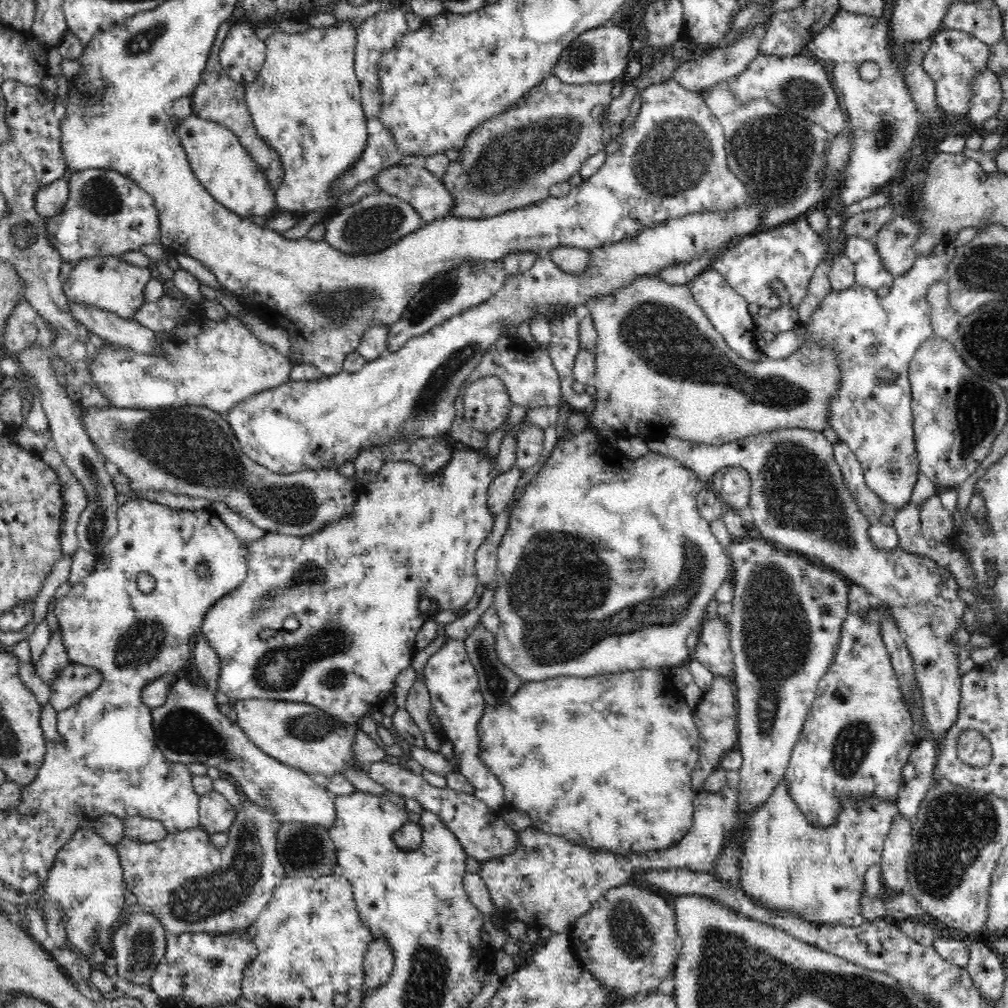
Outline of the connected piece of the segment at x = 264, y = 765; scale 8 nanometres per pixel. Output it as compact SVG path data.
M201 631L197 632L194 639L191 656L194 656L198 673L207 685L198 686L187 679L174 679L165 707L152 711L155 742L165 758L188 768L200 762L209 768L218 768L224 776L231 776L248 801L274 811L277 830L285 822L305 822L310 826L322 826L330 830L337 815L331 792L314 783L307 773L264 754L246 737L236 721L232 722L223 716L215 699L220 672L218 653L208 644L206 635Z

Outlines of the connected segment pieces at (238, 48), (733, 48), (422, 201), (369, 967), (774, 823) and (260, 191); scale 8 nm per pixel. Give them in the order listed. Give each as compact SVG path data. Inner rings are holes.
M234 24L222 41L222 48L219 52L219 63L231 77L232 81L246 85L255 81L258 72L262 68L266 58L267 46L264 40L260 40L253 28L244 24Z
M770 19L767 23L756 23L749 25L739 34L739 37L730 45L720 47L718 50L710 50L702 57L684 61L672 73L672 79L679 82L679 85L689 91L698 92L702 89L714 89L720 84L726 83L732 77L737 77L746 70L746 67L754 60L754 57L760 53L760 42L766 34Z
M398 163L381 170L373 177L373 180L376 188L380 188L382 192L409 202L424 222L432 223L438 219L446 219L450 214L450 210L452 210L454 204L453 196L448 192L443 182L426 167L403 166Z
M379 939L370 944L364 961L365 994L374 992L378 986L388 982L393 972L394 959L392 949L385 940Z
M786 781L778 783L771 794L771 797L764 802L764 804L758 805L747 817L744 819L744 825L742 826L741 838L741 848L743 848L742 856L739 858L739 869L740 869L740 884L742 889L746 891L746 894L750 895L752 901L770 907L776 911L794 911L798 917L806 919L810 922L818 922L818 924L834 924L840 923L845 927L857 927L867 920L862 915L862 907L860 907L860 894L862 894L862 886L864 882L865 872L873 864L879 864L881 862L881 854L884 846L884 842L894 825L896 816L899 814L898 805L896 801L887 801L882 799L882 797L870 797L863 796L863 799L859 801L850 801L848 797L841 798L841 809L837 814L835 825L828 826L826 830L819 828L818 826L813 826L808 819L802 814L802 811L798 809L798 805L794 803L788 787L786 787Z
M195 114L182 119L175 133L185 148L193 173L216 202L242 217L270 217L277 206L274 188L269 185L264 170L259 169L256 161L241 145L237 134L217 121L207 121Z

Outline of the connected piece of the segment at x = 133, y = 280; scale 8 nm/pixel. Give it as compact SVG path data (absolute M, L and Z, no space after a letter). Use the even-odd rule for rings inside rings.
M120 257L82 259L63 279L63 292L69 301L96 306L120 318L130 319L138 308L146 304L143 293L151 278L151 268L139 268Z

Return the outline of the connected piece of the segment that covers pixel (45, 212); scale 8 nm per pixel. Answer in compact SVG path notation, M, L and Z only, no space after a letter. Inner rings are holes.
M67 177L54 181L52 184L41 186L35 194L35 207L44 218L54 218L56 214L62 214L64 205L69 201L69 186Z

